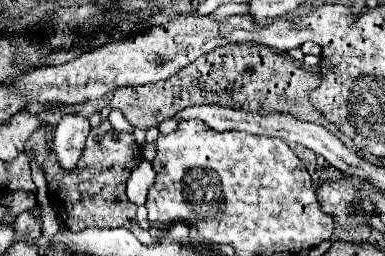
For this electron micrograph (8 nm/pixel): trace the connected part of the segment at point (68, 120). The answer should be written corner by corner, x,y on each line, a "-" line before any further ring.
78,112
64,114
62,120
56,124
54,150
58,154
58,162
62,168
72,170
76,166
88,132
90,132
90,122

